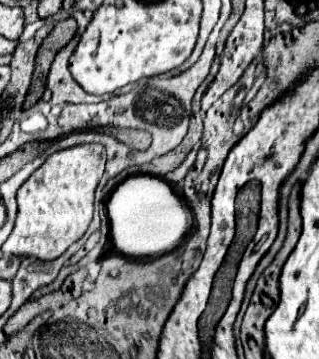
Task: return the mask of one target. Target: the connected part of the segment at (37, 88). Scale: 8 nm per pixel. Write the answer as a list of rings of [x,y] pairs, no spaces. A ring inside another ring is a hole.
[[[67,18],[67,20],[57,22],[53,32],[43,40],[43,44],[37,52],[37,64],[35,64],[35,72],[33,72],[31,90],[27,94],[27,98],[33,98],[33,102],[29,102],[29,104],[35,104],[39,100],[39,96],[43,96],[45,82],[47,82],[47,72],[51,68],[51,60],[75,36],[75,32],[77,32],[75,18]]]

